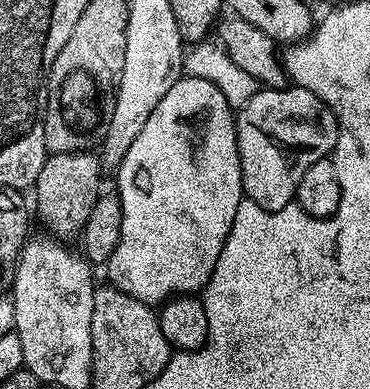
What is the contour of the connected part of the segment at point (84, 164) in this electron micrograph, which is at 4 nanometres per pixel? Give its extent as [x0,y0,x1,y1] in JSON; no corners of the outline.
[32,151,104,239]

